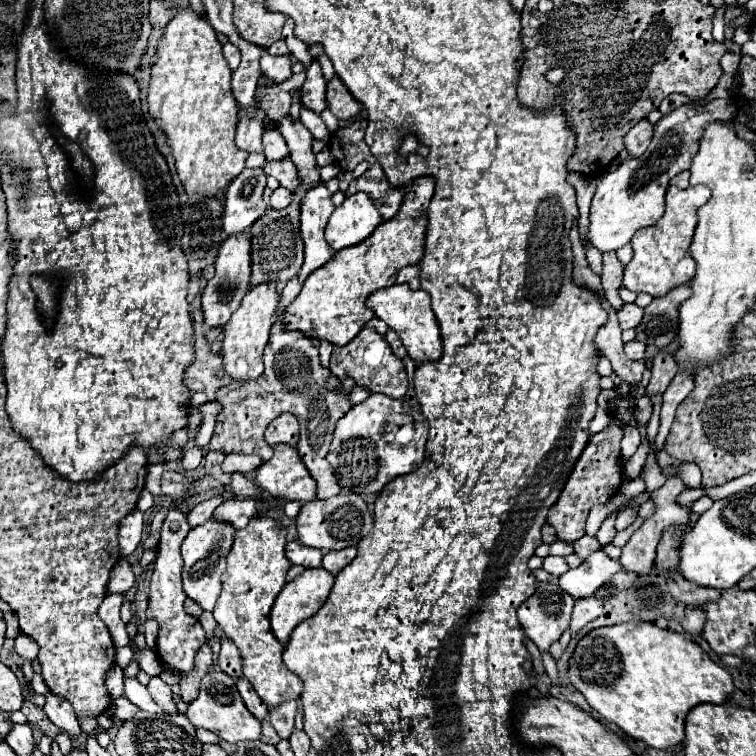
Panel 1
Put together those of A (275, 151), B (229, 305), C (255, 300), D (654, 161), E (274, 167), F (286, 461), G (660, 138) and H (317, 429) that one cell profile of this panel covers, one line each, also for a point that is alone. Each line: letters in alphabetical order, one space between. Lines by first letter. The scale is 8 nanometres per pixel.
A
B
C
D G
E
F
H

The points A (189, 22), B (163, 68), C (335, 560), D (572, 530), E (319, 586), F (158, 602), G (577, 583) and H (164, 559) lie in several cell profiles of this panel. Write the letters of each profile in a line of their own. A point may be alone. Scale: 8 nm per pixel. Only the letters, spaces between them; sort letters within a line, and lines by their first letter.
A B
C
D
E
F H
G

